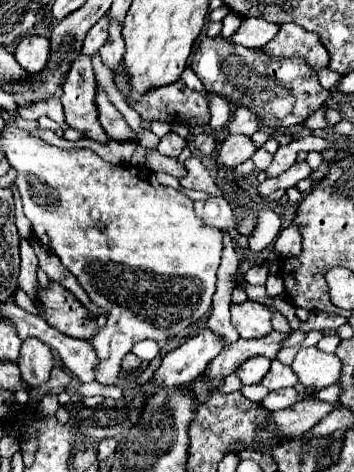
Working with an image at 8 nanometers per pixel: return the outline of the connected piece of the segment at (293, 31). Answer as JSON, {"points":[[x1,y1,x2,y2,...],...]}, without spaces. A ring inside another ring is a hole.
{"points":[[284,23,278,31,278,35,262,47,262,51,268,57,276,59,286,59,286,57,300,57,304,59,314,71,320,71,328,67,330,55,326,47,320,43,320,37,294,25,294,23]]}

